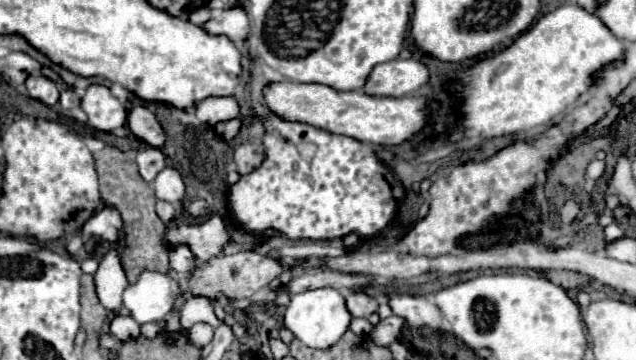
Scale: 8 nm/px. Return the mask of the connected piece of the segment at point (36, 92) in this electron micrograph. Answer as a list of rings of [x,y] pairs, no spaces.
[[[31,75],[27,81],[25,81],[25,87],[29,91],[29,95],[49,107],[53,107],[57,101],[59,101],[59,89],[57,85],[43,77],[43,75]]]

